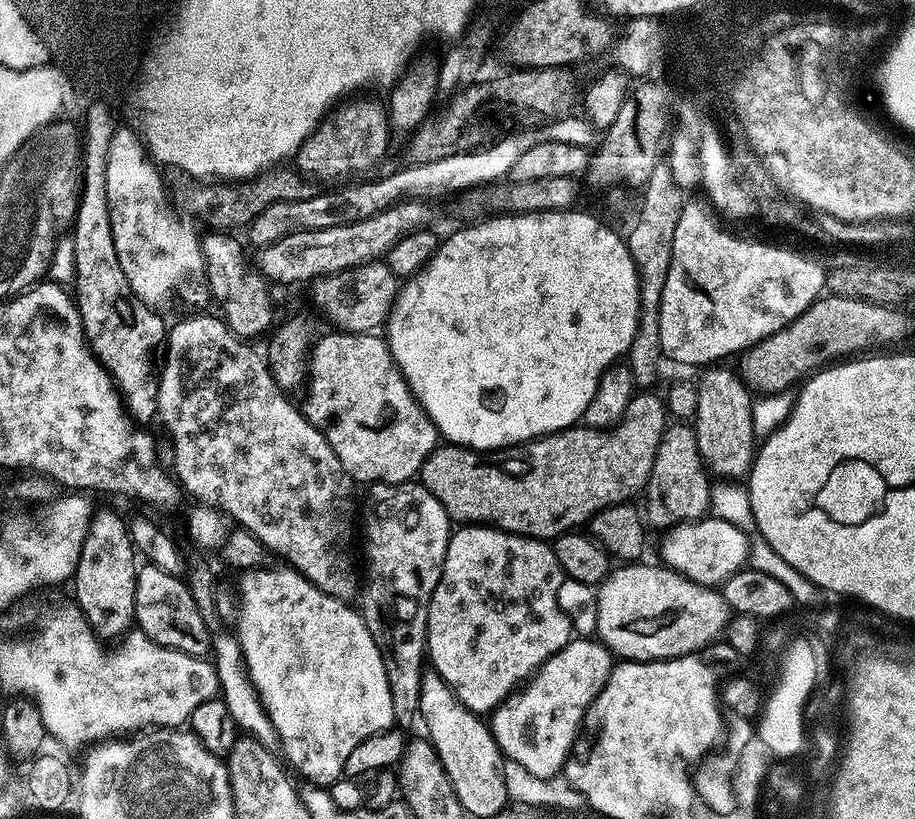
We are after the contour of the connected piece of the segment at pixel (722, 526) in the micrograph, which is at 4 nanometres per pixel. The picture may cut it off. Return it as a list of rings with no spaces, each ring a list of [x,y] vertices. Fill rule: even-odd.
[[[718,517],[691,520],[687,524],[677,524],[675,528],[663,533],[664,541],[660,544],[660,556],[667,567],[679,576],[709,586],[723,586],[730,577],[748,564],[750,551],[749,533]]]

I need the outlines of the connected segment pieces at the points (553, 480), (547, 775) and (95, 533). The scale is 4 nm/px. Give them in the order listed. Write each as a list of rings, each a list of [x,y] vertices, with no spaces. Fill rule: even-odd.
[[[652,390],[637,391],[626,406],[623,419],[607,430],[573,426],[526,444],[514,444],[491,452],[477,452],[474,448],[445,443],[432,451],[420,467],[419,483],[442,502],[453,521],[501,528],[504,532],[533,536],[535,540],[545,542],[555,541],[557,536],[579,529],[582,526],[579,524],[587,525],[603,508],[639,497],[648,485],[654,454],[666,427],[665,401],[648,391]]]
[[[591,639],[569,640],[567,646],[537,668],[523,687],[491,713],[492,737],[498,742],[501,752],[538,778],[550,779],[561,775],[562,769],[569,763],[568,755],[576,744],[580,723],[585,723],[588,707],[596,701],[612,673],[612,653],[599,639]]]
[[[97,511],[86,530],[86,542],[82,542],[82,554],[74,577],[76,584],[75,607],[92,627],[92,633],[101,642],[115,641],[133,627],[136,619],[134,590],[138,571],[138,552],[133,547],[129,521],[114,512]]]

